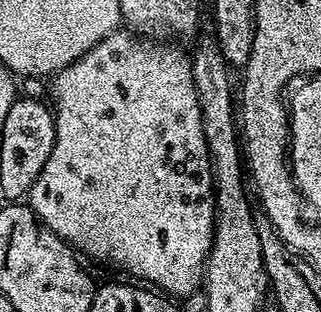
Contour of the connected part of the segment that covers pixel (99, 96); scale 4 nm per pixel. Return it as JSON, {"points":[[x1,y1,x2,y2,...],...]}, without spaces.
{"points":[[116,29,97,45,93,45,93,49,86,51,76,63,70,63,65,69,55,72,49,83,49,95,51,91,52,97,55,98,55,140,49,153,49,161,45,161,37,181,33,181,29,192,29,206,39,222,49,228,54,235,65,240,76,252,84,251,89,258,96,259,107,267,128,271,129,274,144,279,139,280,144,284,172,296,191,295,194,291,200,290,207,252,211,249,215,232,215,193,211,162,209,149,205,145,205,133,201,129,201,109,197,101,197,89,193,85,193,69,188,52,183,52,174,45,179,46,171,41,152,41,127,29]]}

